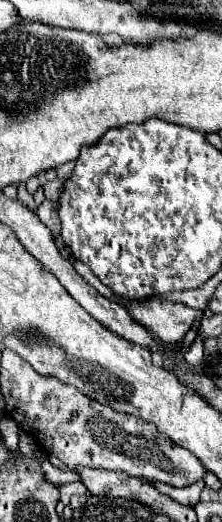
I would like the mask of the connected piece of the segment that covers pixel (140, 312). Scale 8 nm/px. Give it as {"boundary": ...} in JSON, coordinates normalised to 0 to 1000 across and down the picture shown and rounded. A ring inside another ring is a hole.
{"boundary":[[[752,575],[590,579],[572,594],[734,659],[788,659],[824,651],[851,628],[914,609],[914,594],[878,594],[833,582],[788,582]]]}

